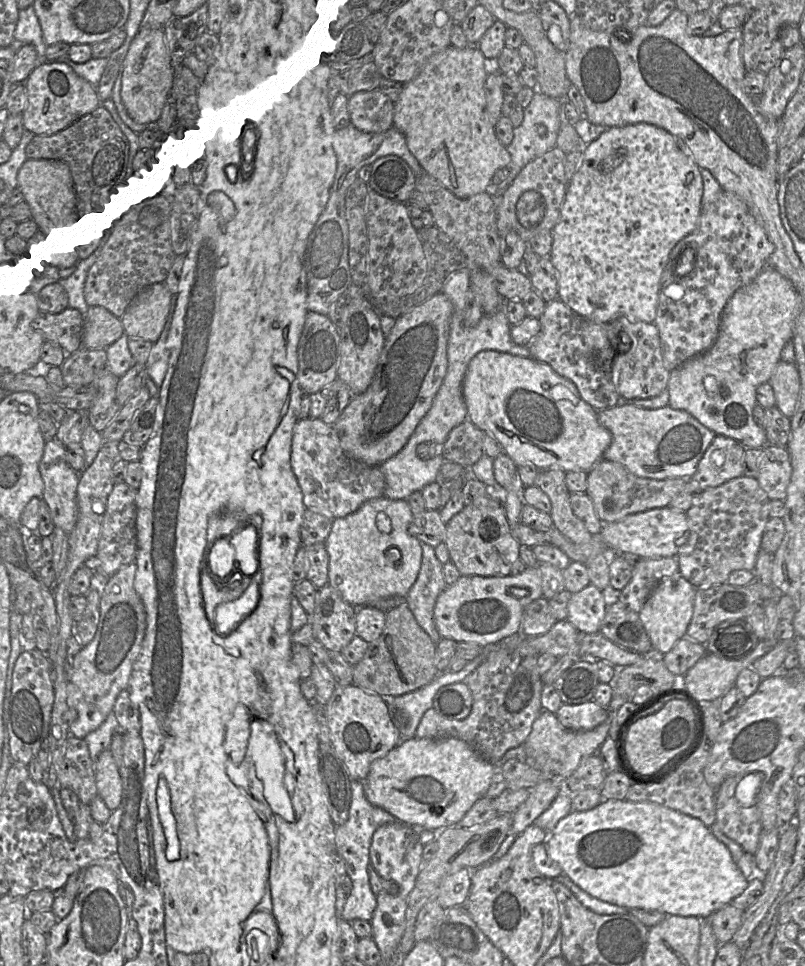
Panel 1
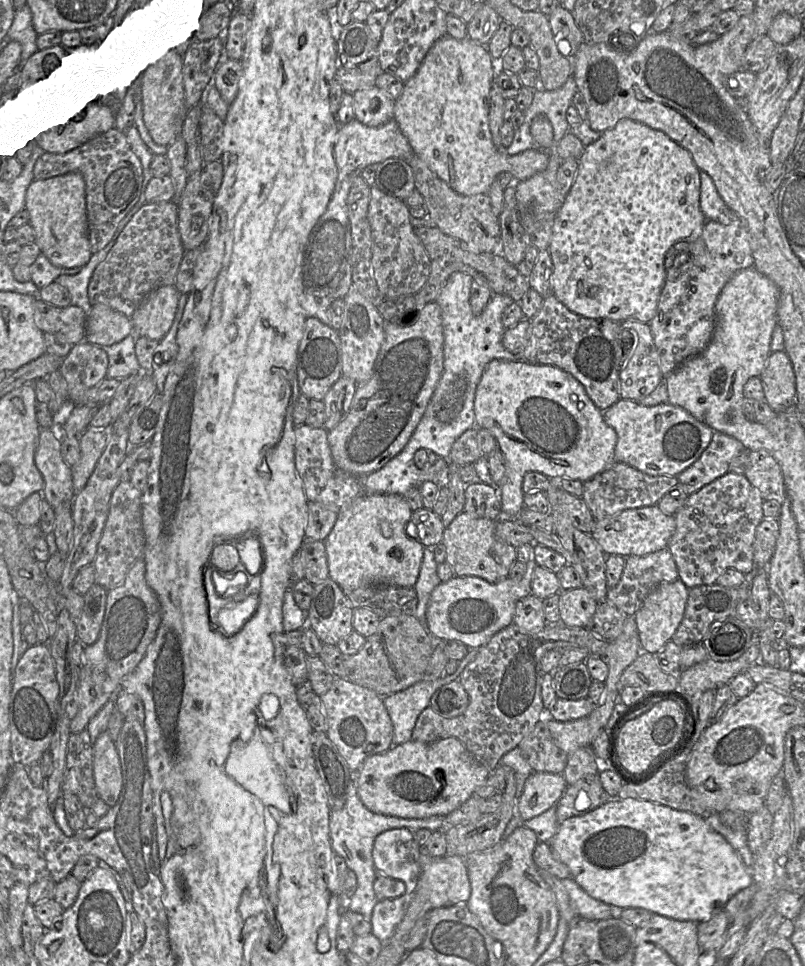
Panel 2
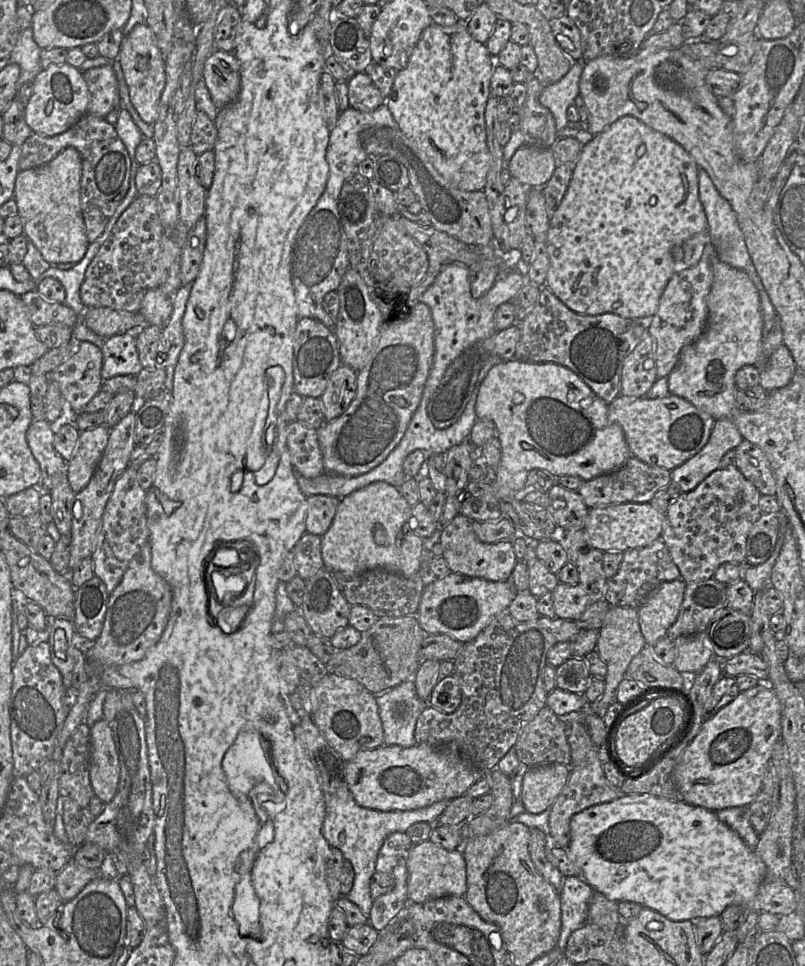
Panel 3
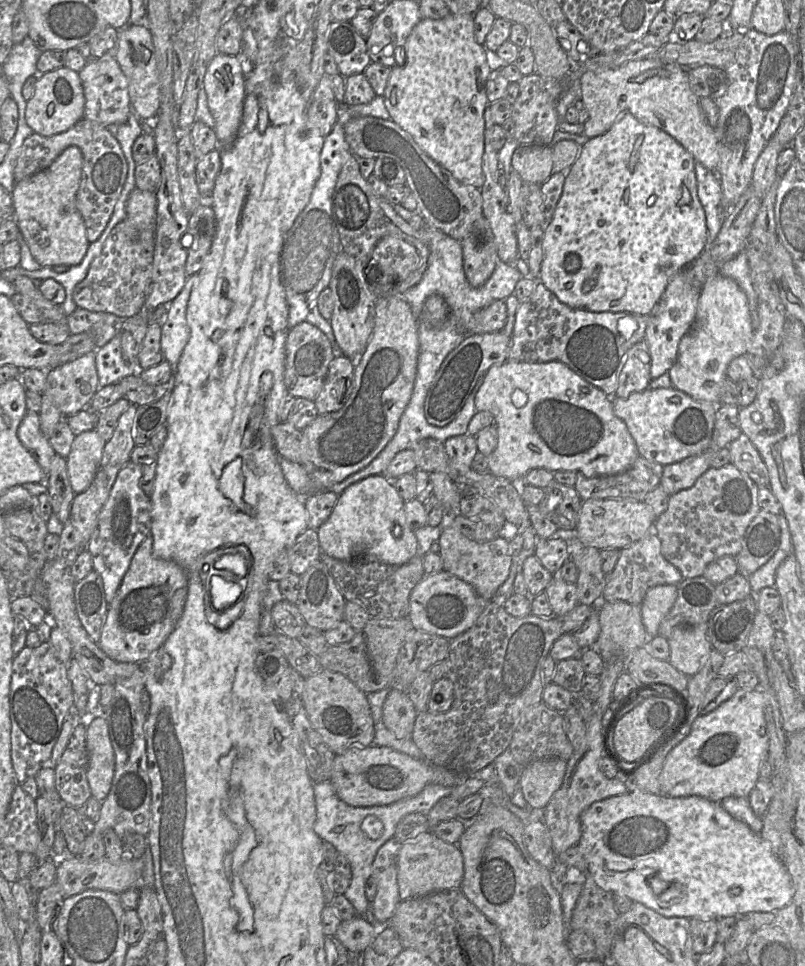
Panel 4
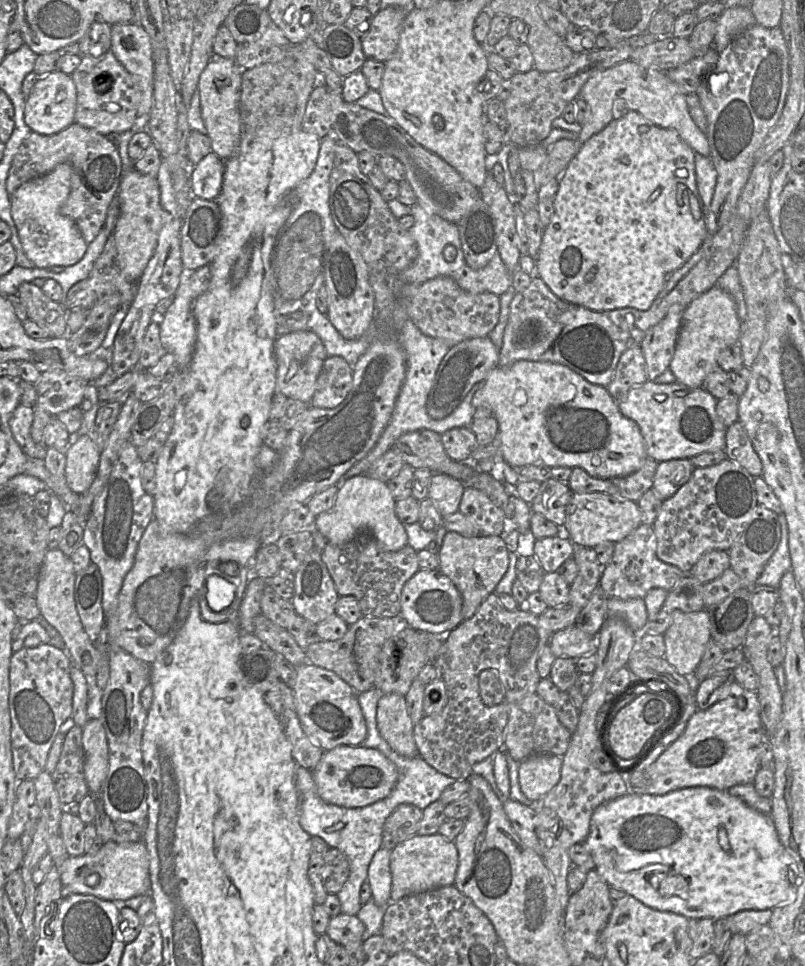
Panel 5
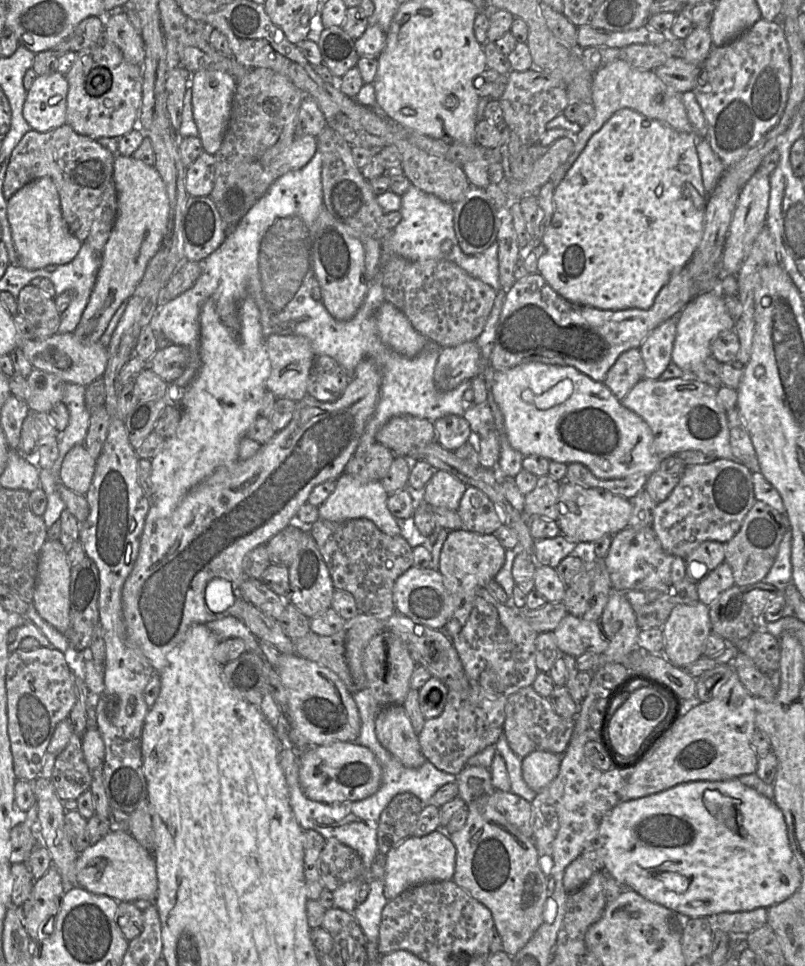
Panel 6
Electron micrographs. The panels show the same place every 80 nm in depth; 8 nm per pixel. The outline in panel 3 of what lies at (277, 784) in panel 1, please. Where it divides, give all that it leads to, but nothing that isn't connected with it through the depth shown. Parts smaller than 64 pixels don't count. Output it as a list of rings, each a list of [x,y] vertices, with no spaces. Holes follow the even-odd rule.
[[[245,731],[238,734],[233,744],[222,759],[222,767],[233,792],[242,792],[249,796],[252,805],[262,823],[267,820],[267,815],[259,806],[257,795],[265,792],[274,792],[277,787],[273,771],[268,761],[268,755],[261,747],[260,735],[254,731]]]

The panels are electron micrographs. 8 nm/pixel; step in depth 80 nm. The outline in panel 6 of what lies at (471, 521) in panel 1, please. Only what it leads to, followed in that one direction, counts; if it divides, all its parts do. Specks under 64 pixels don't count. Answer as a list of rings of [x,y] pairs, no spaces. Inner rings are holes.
[[[464,529],[448,533],[441,549],[438,571],[453,603],[453,612],[444,628],[440,630],[449,638],[456,636],[468,620],[476,591],[480,587],[486,587],[504,565],[505,551],[494,534],[479,534]]]

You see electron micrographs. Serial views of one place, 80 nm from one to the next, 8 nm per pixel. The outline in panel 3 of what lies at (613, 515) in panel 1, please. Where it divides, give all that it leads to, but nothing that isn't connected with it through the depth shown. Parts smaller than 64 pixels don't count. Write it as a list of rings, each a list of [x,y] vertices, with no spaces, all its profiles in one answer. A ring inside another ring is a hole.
[[[630,457],[619,469],[597,476],[591,480],[583,481],[577,492],[585,505],[592,509],[627,502],[649,503],[661,488],[670,483],[671,476],[669,470],[649,465],[635,457]]]

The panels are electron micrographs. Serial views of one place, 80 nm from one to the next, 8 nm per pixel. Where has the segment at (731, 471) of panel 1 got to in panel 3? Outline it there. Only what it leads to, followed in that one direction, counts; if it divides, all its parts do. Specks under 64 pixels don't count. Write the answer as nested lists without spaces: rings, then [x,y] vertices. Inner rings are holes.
[[[732,419],[715,420],[707,444],[692,458],[670,471],[671,482],[682,492],[695,489],[713,471],[719,469],[722,457],[743,440]]]

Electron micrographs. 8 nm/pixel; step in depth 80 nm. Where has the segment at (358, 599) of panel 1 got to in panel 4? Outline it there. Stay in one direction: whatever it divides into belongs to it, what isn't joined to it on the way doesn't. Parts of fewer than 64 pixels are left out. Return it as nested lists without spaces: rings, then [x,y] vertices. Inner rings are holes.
[[[384,475],[366,477],[340,495],[329,518],[316,530],[320,549],[328,556],[349,561],[356,558],[378,560],[389,565],[402,565],[417,555],[417,539],[408,525],[405,501]]]

